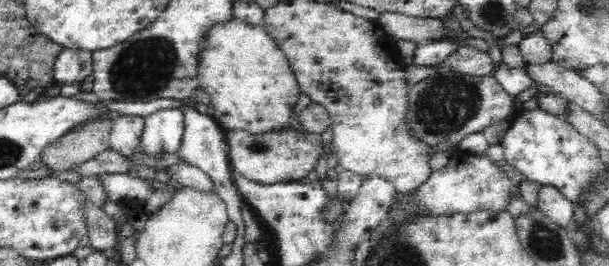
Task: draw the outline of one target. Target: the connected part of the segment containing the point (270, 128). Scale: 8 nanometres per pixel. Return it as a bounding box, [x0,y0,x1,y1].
[198,18,302,136]

